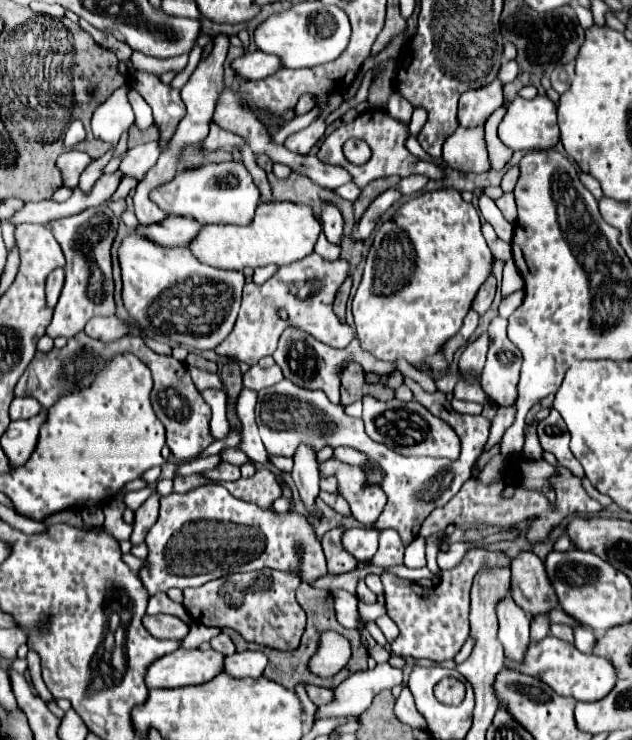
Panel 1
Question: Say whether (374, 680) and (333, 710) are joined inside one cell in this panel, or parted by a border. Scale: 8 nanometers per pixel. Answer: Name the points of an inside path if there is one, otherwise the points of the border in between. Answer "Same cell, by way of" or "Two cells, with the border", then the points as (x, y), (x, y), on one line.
Same cell, by way of (356, 696)

